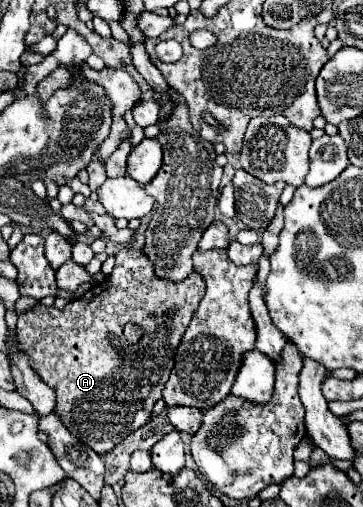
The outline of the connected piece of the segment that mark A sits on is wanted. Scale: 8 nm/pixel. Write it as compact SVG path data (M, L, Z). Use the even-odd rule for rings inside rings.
M121 248L115 256L113 272L101 284L91 286L81 298L71 300L63 310L35 304L21 312L17 320L17 346L29 356L29 366L35 374L55 390L55 414L65 428L79 442L93 448L99 456L105 456L131 432L149 422L153 404L161 398L161 390L169 380L175 350L203 296L205 282L197 272L183 282L169 282L155 276L143 252ZM127 328L139 328L141 338L129 342L125 336Z

